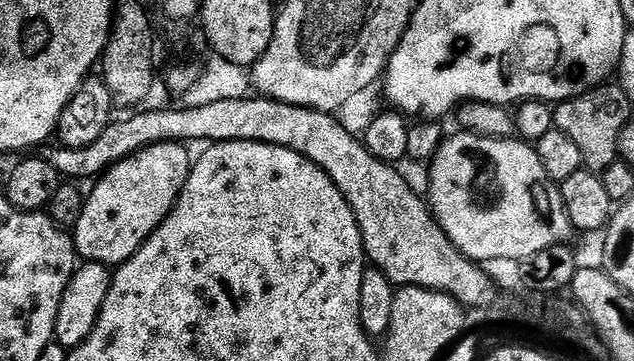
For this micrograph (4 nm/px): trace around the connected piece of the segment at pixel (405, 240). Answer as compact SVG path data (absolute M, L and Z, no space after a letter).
M249 96L242 99L222 99L218 102L212 102L212 104L200 105L199 107L181 107L182 110L170 110L168 108L164 110L145 110L133 113L136 114L130 118L124 120L115 119L111 121L109 125L106 126L104 132L97 137L96 140L90 145L86 145L82 149L72 149L70 147L56 146L52 148L53 145L44 144L39 147L38 156L45 160L46 163L52 164L59 172L59 175L63 177L70 177L67 179L78 180L74 178L96 178L99 177L102 173L105 173L111 166L114 166L118 162L122 162L126 158L130 158L131 155L136 152L144 149L148 146L155 146L156 143L162 142L189 142L188 140L202 140L208 144L215 142L260 142L260 143L270 143L273 146L286 147L289 150L295 151L300 155L304 155L306 158L311 159L316 165L321 167L323 171L332 179L334 183L337 184L337 187L340 188L342 195L348 199L350 207L353 208L354 215L357 216L358 227L360 227L362 232L362 242L365 244L365 250L367 259L377 268L386 274L387 278L391 283L397 287L403 286L416 286L416 287L427 287L429 290L438 290L440 292L452 294L454 298L457 299L459 303L463 306L467 303L476 305L478 310L481 310L486 304L492 301L492 296L494 296L494 288L497 286L497 281L491 279L489 274L485 271L485 267L482 267L479 263L471 261L470 258L466 257L454 244L451 242L451 238L444 232L443 228L435 220L433 216L433 211L429 207L427 199L422 195L422 197L412 188L411 184L406 180L405 176L398 172L398 168L393 163L388 163L381 161L378 157L372 156L369 149L367 149L365 143L355 134L350 133L338 118L329 111L322 110L312 110L306 109L303 106L290 105L287 102L276 101L274 98L268 98L265 96Z

